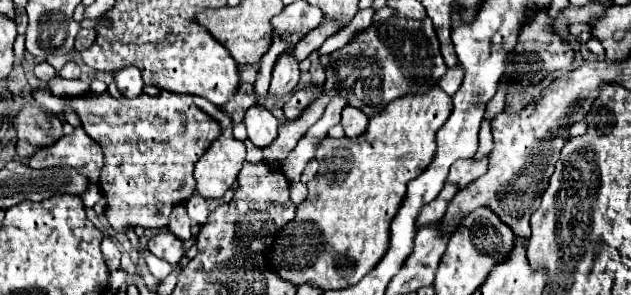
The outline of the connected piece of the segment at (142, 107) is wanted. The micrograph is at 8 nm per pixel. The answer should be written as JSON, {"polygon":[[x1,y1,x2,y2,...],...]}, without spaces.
{"polygon":[[36,89,34,101,52,113,60,113,62,101,72,105,84,131,102,147,104,167,98,179,106,199,106,219,116,233,128,227,166,229,172,207,194,193,192,169,212,141,220,135,220,125,210,115,200,113,190,95,160,91,158,97,140,95,134,99,114,99,108,93,84,93,60,99,50,91]]}

